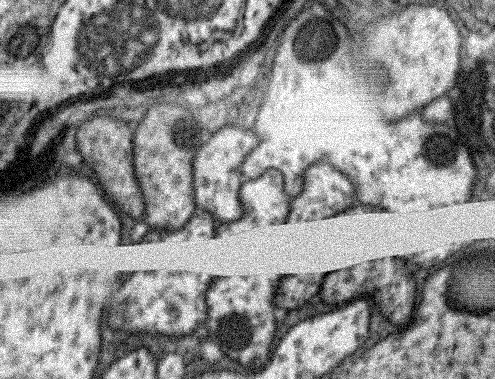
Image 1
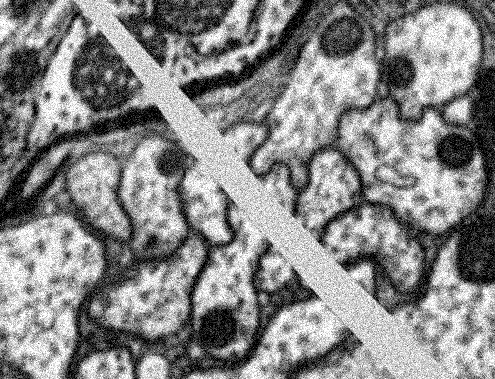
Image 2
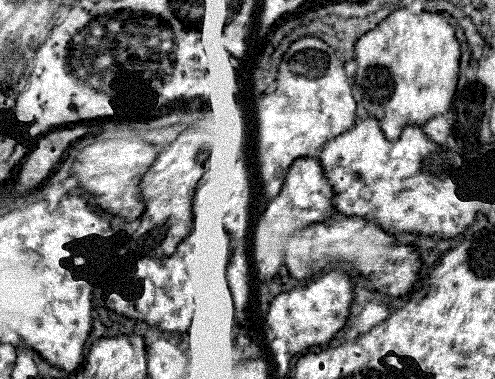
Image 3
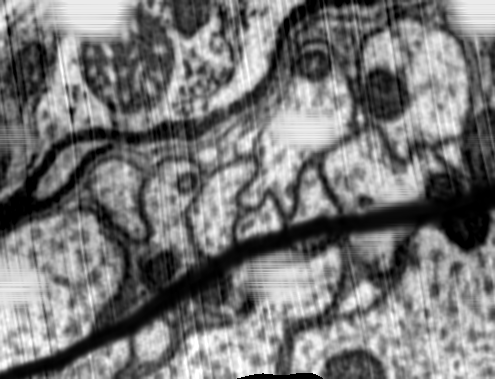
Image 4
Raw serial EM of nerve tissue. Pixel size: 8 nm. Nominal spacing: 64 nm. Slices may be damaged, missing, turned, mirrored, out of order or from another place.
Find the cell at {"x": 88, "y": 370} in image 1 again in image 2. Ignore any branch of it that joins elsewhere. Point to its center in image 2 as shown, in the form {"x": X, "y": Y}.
{"x": 16, "y": 297}

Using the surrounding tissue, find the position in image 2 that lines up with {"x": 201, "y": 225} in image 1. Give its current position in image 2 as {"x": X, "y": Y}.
{"x": 196, "y": 248}

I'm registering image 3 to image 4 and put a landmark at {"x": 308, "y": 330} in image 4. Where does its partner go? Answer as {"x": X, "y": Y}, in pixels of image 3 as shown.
{"x": 312, "y": 355}

